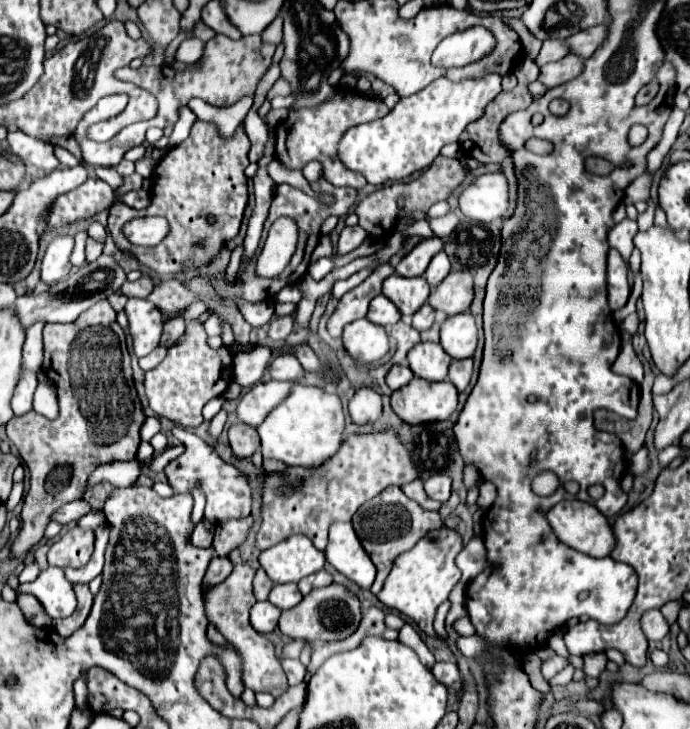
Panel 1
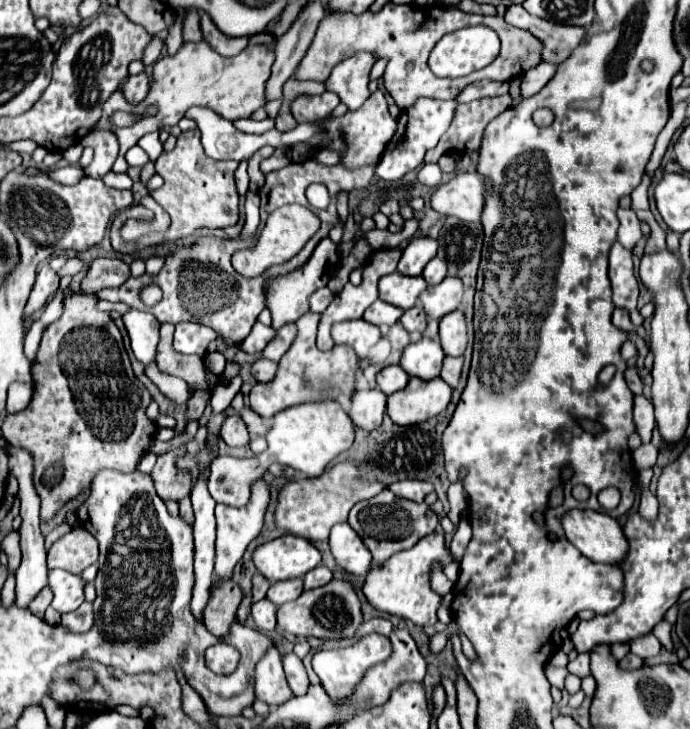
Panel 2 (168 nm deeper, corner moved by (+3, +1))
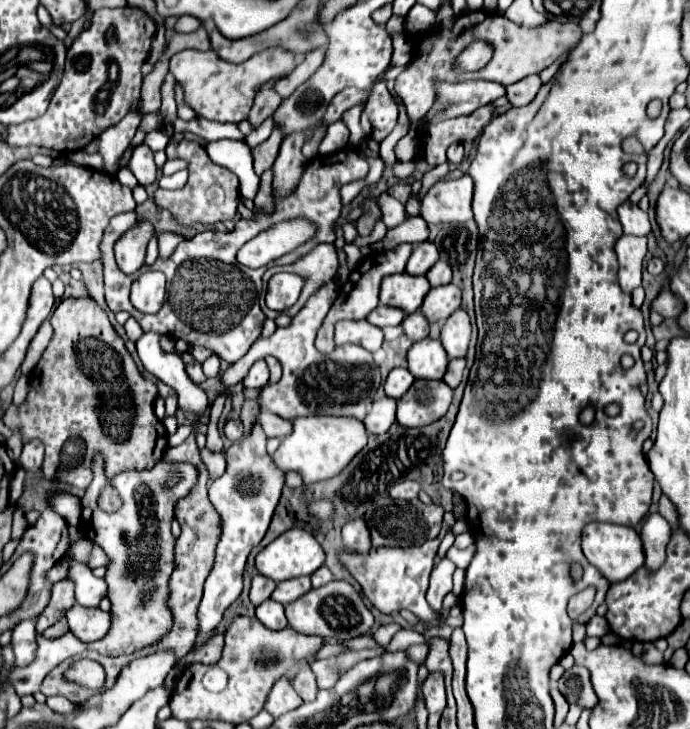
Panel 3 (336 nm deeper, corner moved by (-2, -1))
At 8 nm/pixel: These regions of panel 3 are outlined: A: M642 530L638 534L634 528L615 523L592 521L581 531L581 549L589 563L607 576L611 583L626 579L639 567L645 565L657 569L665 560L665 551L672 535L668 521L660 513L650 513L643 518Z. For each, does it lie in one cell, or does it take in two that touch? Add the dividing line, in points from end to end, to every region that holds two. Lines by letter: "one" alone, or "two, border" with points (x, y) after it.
A: two, border (639, 534), (642, 549), (646, 564)

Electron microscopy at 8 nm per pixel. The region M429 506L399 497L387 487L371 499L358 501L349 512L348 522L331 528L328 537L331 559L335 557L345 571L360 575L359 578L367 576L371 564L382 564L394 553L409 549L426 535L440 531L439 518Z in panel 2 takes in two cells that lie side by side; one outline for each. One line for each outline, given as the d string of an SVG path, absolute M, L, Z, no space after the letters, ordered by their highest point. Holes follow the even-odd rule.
M386 487L375 497L358 501L349 512L348 524L371 552L372 564L382 564L394 553L409 549L426 535L440 531L439 518L429 506L399 497Z
M348 522L333 526L328 541L331 559L335 557L345 571L360 575L359 578L367 576L372 564L371 552Z

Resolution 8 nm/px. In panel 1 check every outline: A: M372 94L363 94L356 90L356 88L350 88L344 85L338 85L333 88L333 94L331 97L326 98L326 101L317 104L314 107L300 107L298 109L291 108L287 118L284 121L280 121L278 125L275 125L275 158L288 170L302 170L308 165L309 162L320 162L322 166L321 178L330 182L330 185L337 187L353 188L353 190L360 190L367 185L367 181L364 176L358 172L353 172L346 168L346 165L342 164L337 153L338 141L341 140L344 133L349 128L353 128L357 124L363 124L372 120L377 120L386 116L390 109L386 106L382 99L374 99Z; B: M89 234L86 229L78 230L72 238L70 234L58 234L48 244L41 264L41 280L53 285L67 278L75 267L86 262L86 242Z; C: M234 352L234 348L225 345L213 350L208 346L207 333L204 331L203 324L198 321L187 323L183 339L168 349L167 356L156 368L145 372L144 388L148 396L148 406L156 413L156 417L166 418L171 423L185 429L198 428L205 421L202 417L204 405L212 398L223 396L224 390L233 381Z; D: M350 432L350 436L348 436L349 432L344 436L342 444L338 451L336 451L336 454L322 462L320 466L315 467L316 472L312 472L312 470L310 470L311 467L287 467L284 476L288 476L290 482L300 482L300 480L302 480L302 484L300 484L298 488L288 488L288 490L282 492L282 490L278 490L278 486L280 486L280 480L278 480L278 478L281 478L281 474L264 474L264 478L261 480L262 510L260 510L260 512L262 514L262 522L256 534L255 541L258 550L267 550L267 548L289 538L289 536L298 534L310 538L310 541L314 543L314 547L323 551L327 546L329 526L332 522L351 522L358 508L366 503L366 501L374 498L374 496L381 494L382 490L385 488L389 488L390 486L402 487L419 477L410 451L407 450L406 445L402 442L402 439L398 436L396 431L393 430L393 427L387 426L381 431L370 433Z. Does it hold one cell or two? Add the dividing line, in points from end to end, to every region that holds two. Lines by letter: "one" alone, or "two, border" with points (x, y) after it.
A: one
B: two, border (75, 237), (69, 255), (70, 263), (74, 267)
C: one
D: one

